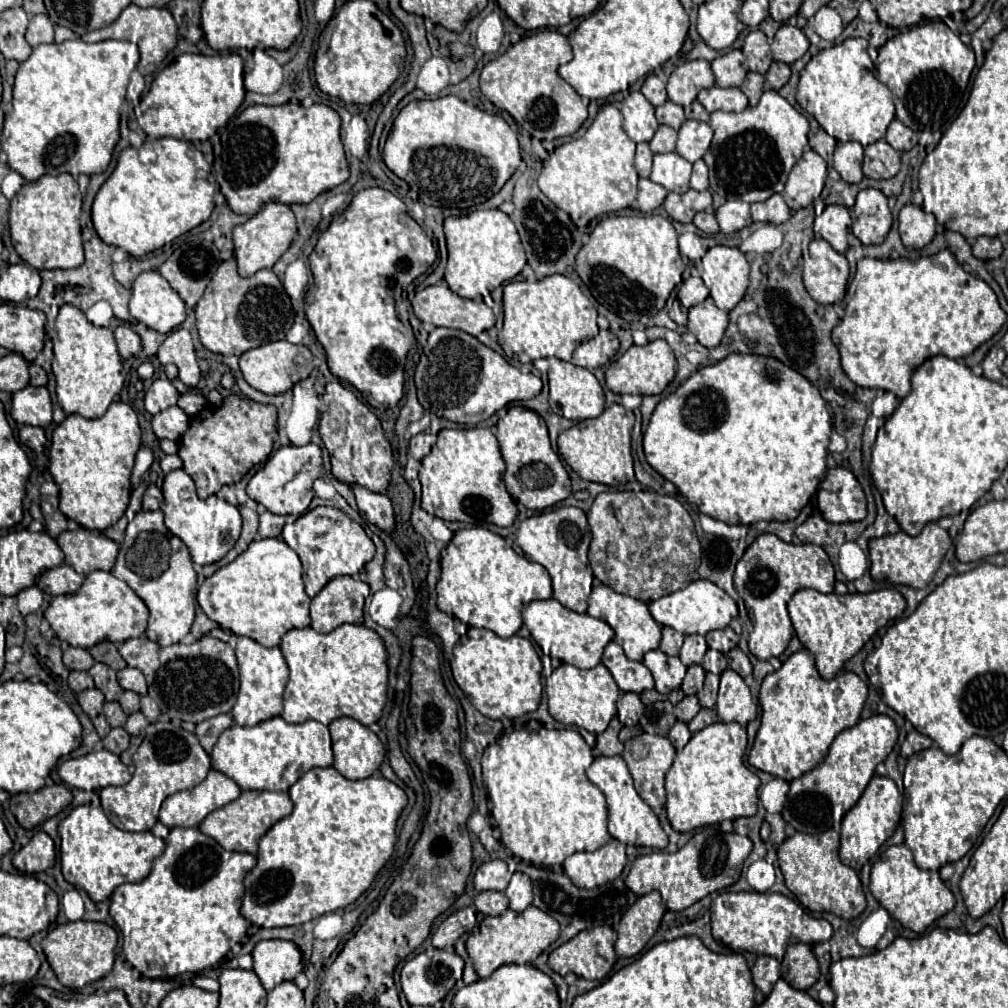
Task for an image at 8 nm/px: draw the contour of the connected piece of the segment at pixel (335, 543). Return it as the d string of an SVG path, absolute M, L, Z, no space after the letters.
M318 506L304 512L296 522L283 527L282 538L296 550L302 560L306 594L310 598L314 598L324 588L324 584L336 576L348 574L352 578L358 578L362 566L374 556L374 542L366 536L364 528L352 522L342 510L330 506Z

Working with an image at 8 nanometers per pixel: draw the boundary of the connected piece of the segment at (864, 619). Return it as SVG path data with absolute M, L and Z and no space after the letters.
M896 588L856 594L820 594L816 590L798 590L788 602L788 612L800 642L814 654L816 668L822 678L834 678L844 662L848 662L880 628L896 620L906 608L904 596Z

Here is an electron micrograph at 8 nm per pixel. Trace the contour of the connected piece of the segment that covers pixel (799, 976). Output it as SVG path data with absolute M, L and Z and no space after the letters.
M796 942L786 948L782 960L782 978L796 990L808 990L820 976L818 960L808 944Z

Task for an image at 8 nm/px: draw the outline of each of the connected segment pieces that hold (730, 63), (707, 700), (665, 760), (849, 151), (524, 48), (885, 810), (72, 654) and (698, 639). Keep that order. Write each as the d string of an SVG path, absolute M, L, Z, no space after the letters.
M730 50L728 54L718 56L712 62L712 72L716 74L716 84L722 88L742 86L748 72L744 66L744 54L740 50Z
M708 672L706 680L704 680L704 688L698 692L698 700L704 708L714 708L716 694L718 694L718 676Z
M640 734L640 736L634 736L634 738L630 738L630 740L624 742L624 752L622 752L622 758L628 764L628 770L632 772L636 792L656 812L656 816L660 818L660 824L664 828L672 828L670 822L668 822L668 818L666 818L666 810L664 810L664 802L666 802L664 776L666 776L668 768L672 766L674 756L676 756L676 750L670 744L670 740L664 738L664 736L658 736L658 734Z
M846 142L838 144L834 152L834 168L848 184L858 184L862 180L862 160L864 160L864 148L860 142Z
M540 30L512 44L502 56L488 62L480 74L480 90L494 106L508 110L534 138L554 140L570 136L588 118L588 110L578 92L558 76L558 66L570 60L572 48L568 38L558 30Z
M874 776L866 786L860 800L846 812L842 818L842 836L840 836L840 860L854 870L860 870L884 844L888 836L896 830L902 814L902 796L888 776Z
M66 648L64 650L64 666L70 670L90 670L94 666L94 658L86 648Z
M692 634L692 636L686 636L684 640L684 646L680 650L680 660L684 666L692 666L692 664L700 664L704 654L706 654L708 646L706 646L706 640L704 636L700 634Z

